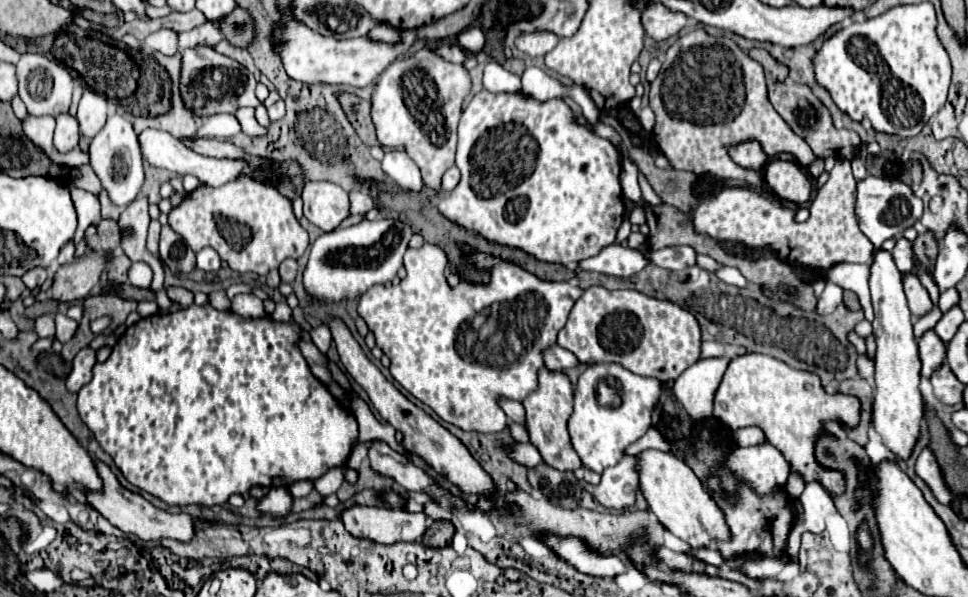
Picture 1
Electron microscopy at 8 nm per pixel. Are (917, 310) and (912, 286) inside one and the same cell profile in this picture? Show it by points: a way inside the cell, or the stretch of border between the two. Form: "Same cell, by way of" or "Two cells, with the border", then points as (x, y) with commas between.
Same cell, by way of (916, 297)

